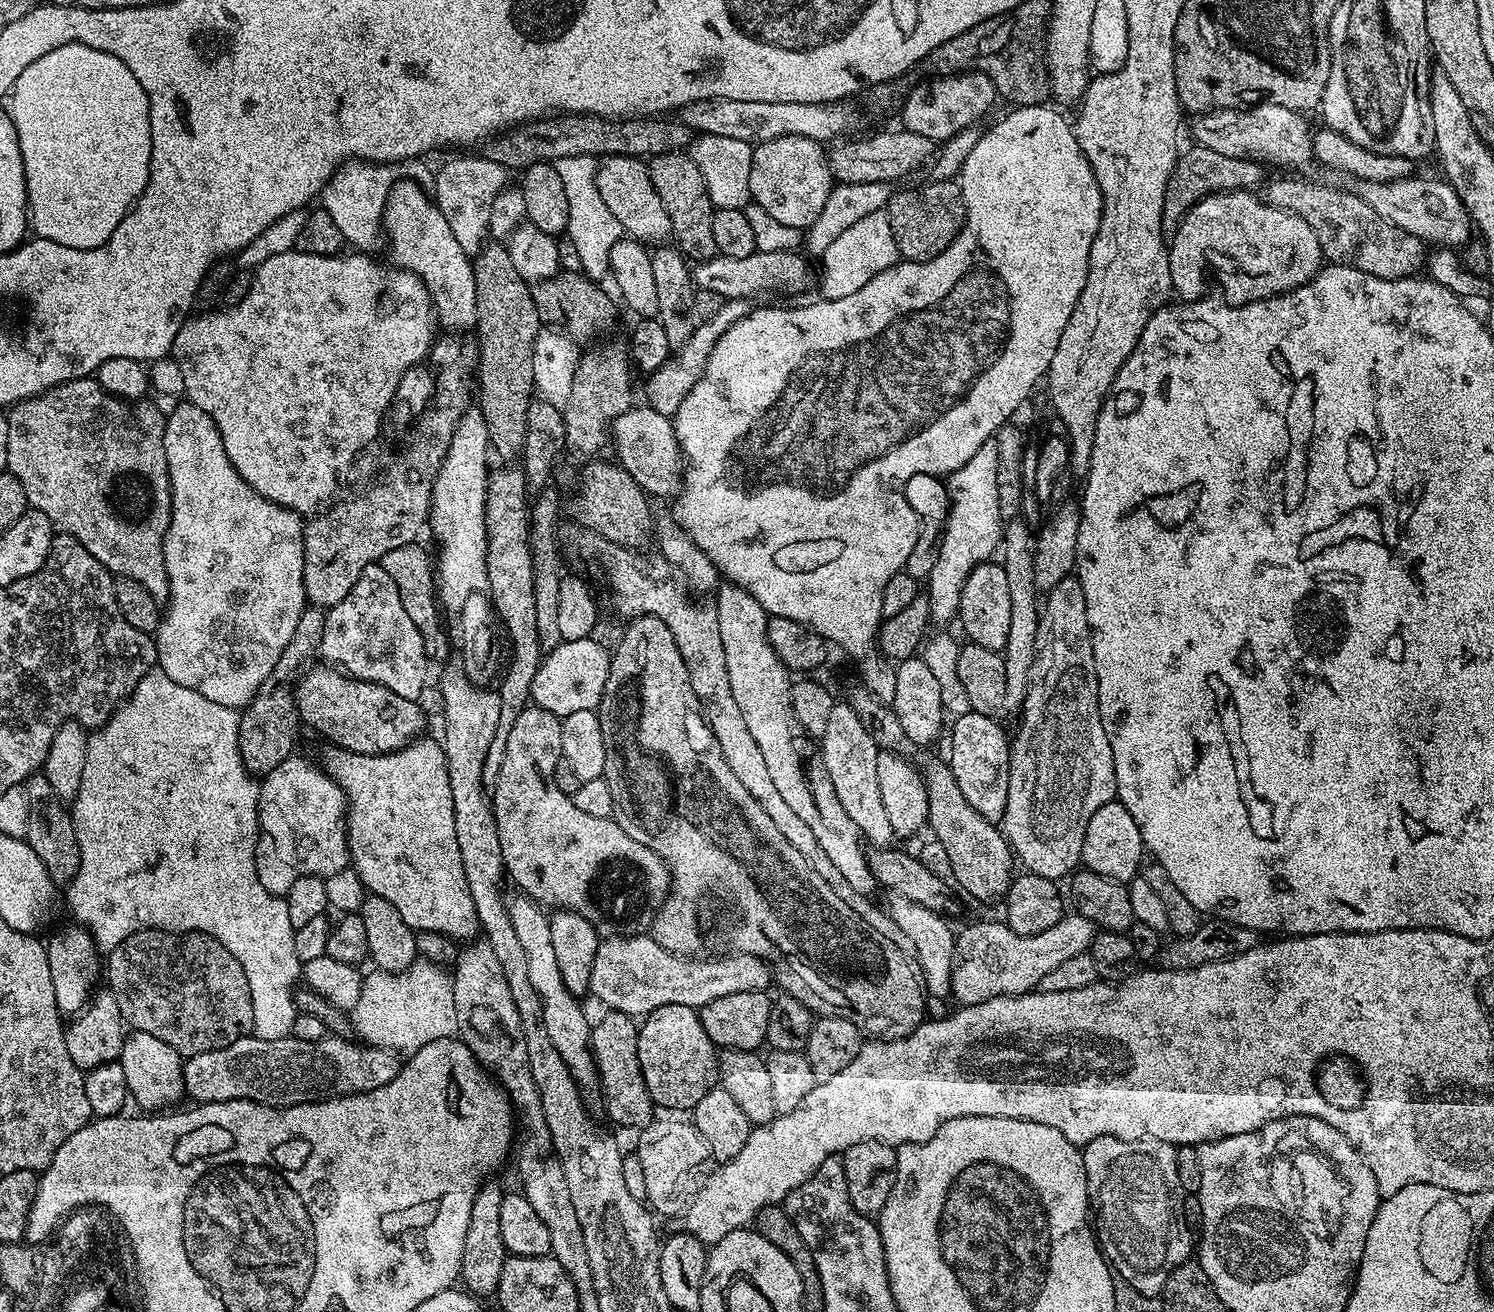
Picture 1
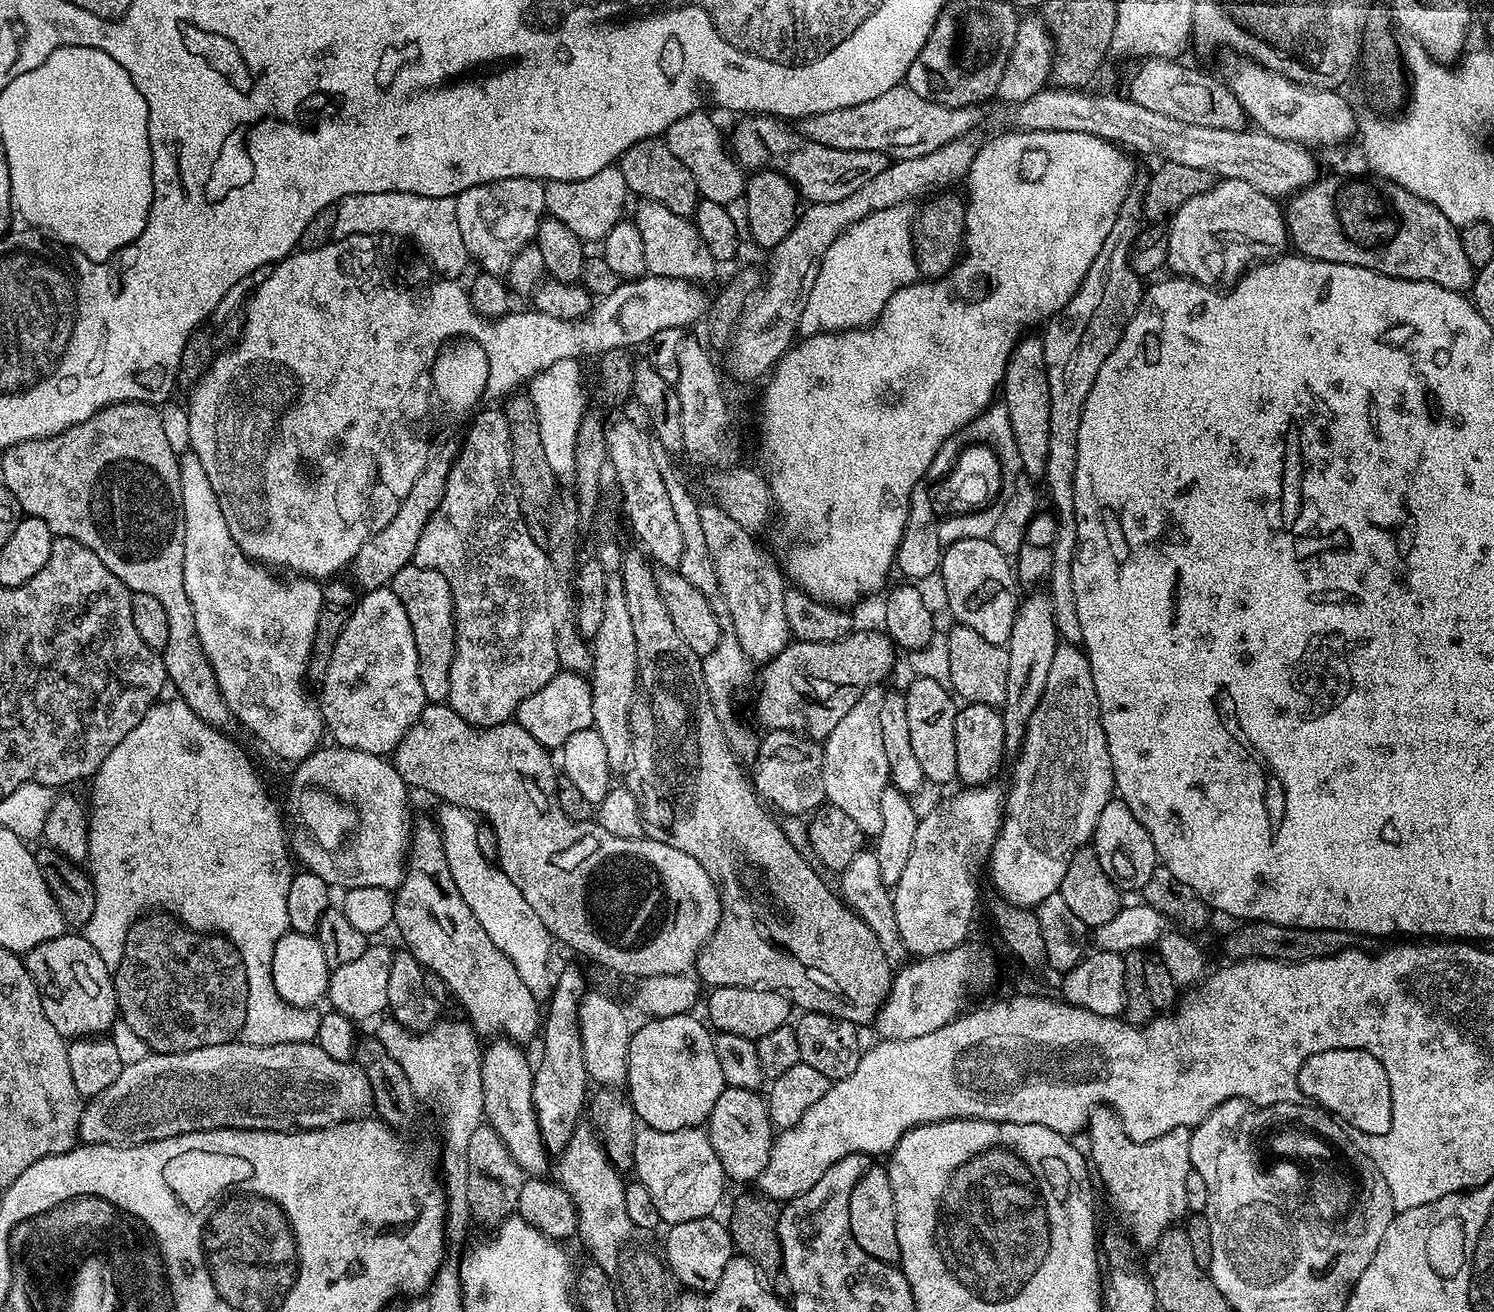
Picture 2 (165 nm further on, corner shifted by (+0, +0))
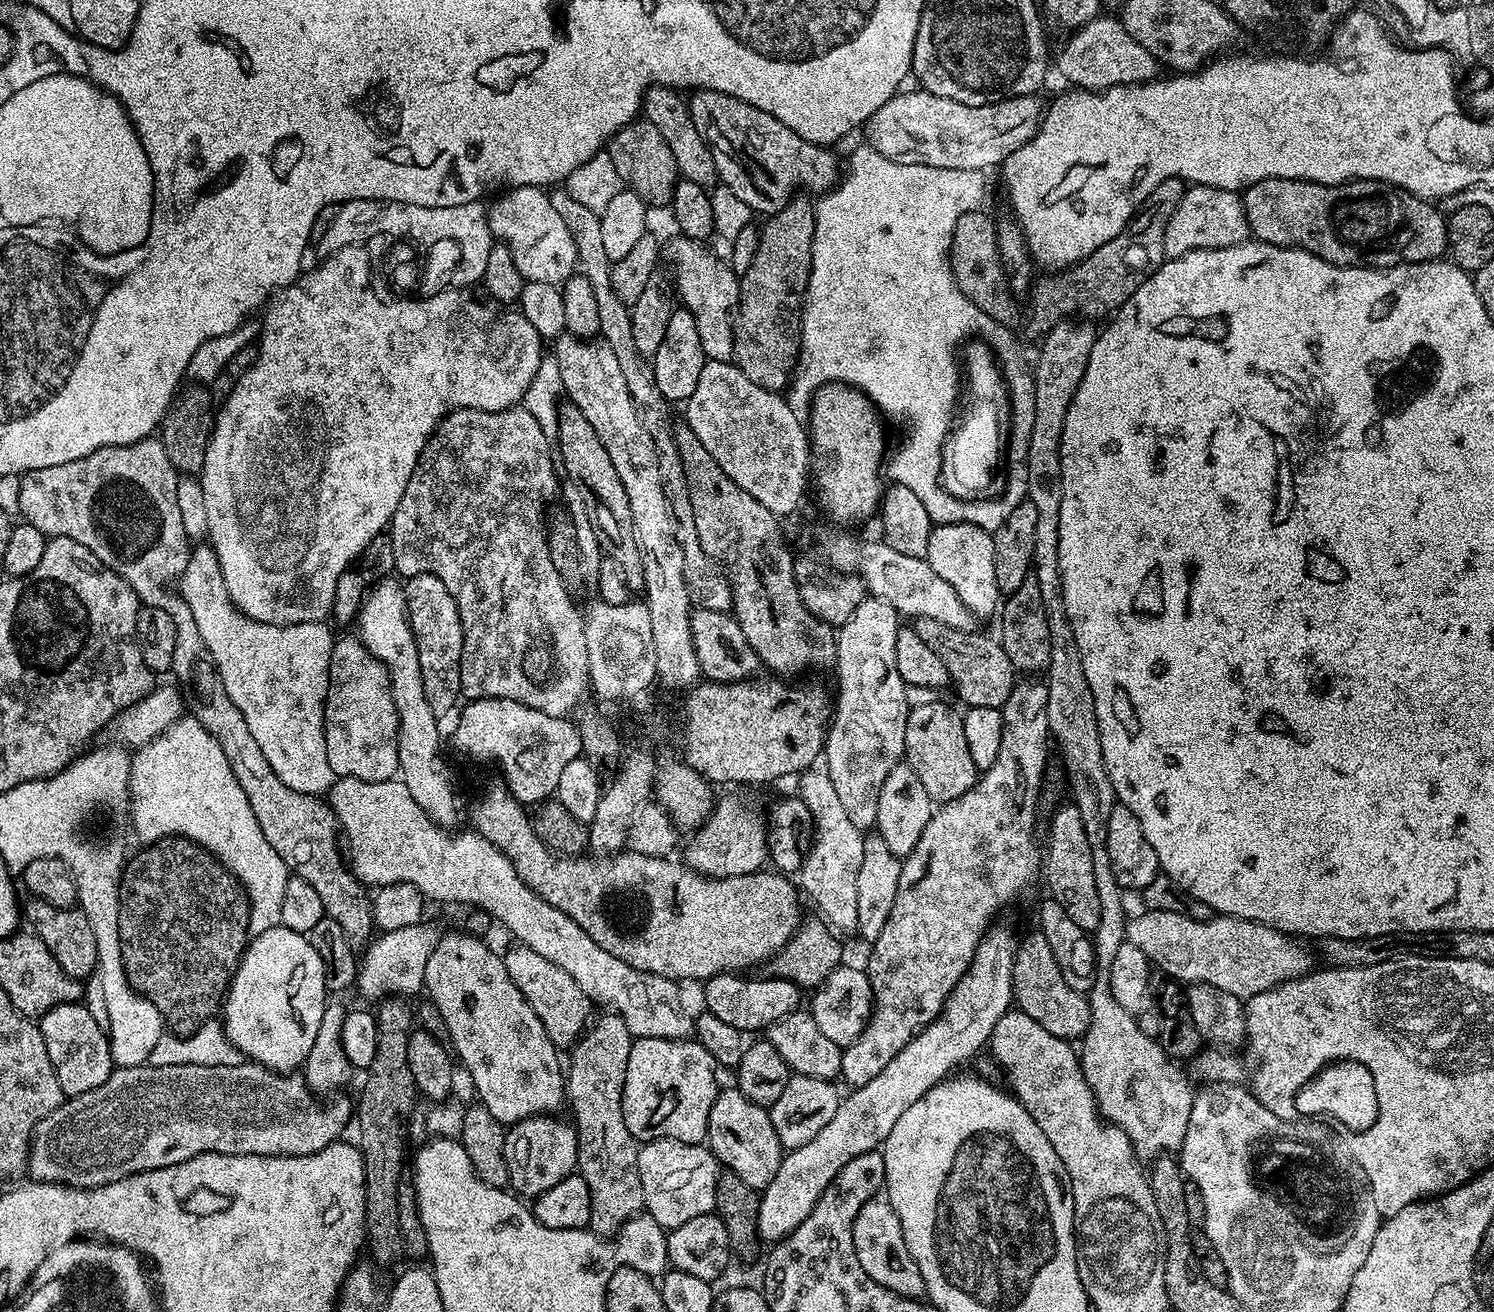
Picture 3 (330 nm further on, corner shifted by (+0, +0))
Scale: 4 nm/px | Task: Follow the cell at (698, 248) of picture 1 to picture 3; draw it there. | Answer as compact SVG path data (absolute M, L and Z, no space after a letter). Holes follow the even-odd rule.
M637 118L612 135L606 151L610 154L610 162L614 162L614 170L618 170L621 185L627 191L638 194L638 198L642 198L645 205L653 209L660 208L663 204L664 207L671 205L678 173L674 154L670 154L670 146L666 146L666 138L662 138L658 126L646 119Z

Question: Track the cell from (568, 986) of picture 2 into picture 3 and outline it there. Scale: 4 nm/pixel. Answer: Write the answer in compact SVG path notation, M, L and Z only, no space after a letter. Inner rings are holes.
M541 1114L519 1120L517 1124L511 1125L505 1131L504 1157L508 1171L508 1184L521 1197L538 1197L546 1190L550 1190L550 1186L555 1186L557 1182L562 1182L562 1178L571 1176L577 1171L576 1129L567 1119L559 1120L552 1115L556 1114Z

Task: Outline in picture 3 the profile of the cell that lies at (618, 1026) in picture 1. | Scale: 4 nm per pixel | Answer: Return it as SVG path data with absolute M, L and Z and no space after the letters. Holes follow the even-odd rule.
M521 944L514 946L503 955L507 973L514 979L515 985L538 1015L552 1043L558 1048L571 1047L585 1031L591 1019L593 1001L581 990L578 982L566 973L566 970L559 969L554 962L547 961L542 954L537 954L529 947Z

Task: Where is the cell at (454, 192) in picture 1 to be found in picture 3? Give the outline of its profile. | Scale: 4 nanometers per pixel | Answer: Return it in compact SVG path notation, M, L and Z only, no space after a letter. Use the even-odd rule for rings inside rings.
M533 186L509 188L496 198L497 200L492 205L489 203L486 208L489 230L499 243L507 244L511 248L514 266L518 266L518 274L522 274L525 282L533 280L534 282L550 282L557 286L563 285L564 281L570 279L577 271L576 247L574 238L570 238L570 230L566 230L566 222L562 222L558 210L554 210L551 195L543 187Z

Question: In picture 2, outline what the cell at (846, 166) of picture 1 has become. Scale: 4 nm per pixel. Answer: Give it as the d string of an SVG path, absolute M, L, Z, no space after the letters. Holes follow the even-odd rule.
M744 114L739 117L740 120L730 132L730 148L737 161L745 169L759 170L772 169L780 172L796 188L796 191L808 204L821 204L822 202L839 202L842 198L850 198L854 190L862 190L870 178L882 174L890 163L889 157L883 152L874 150L834 150L830 146L822 146L810 138L803 136L795 127L787 128L783 119L774 116L765 116L763 114Z

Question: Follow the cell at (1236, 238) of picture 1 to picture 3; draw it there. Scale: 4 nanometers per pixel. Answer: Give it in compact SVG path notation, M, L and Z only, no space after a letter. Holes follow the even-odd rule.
M1198 184L1189 187L1184 193L1184 197L1178 202L1174 214L1169 216L1166 234L1164 235L1164 254L1171 258L1181 256L1187 252L1193 252L1199 248L1225 248L1242 244L1249 239L1248 222L1246 220L1246 210L1240 192L1231 192L1221 188L1211 188L1205 184Z

